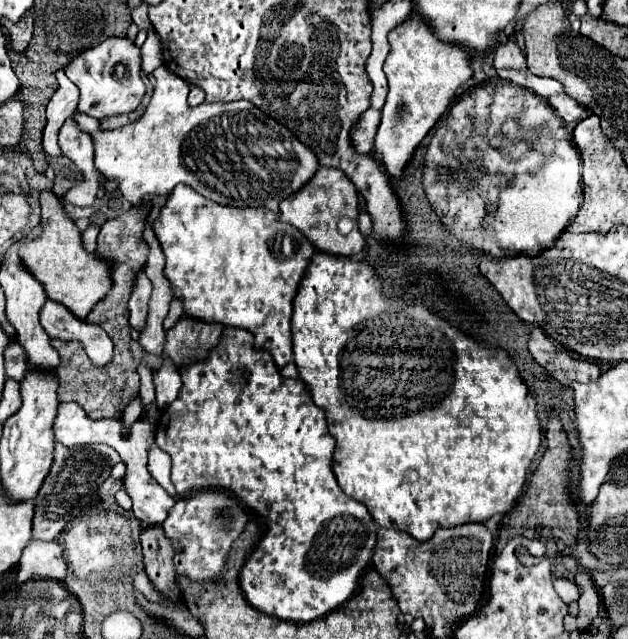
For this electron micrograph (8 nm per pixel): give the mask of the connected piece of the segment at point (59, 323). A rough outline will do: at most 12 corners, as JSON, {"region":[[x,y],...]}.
{"region":[[61,303],[43,305],[41,327],[51,339],[81,343],[91,363],[107,365],[113,341],[99,325]]}

